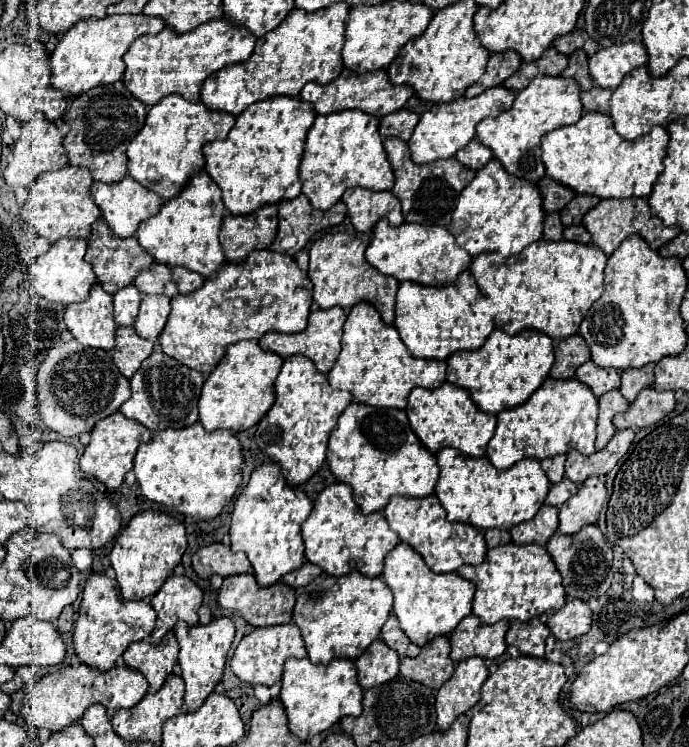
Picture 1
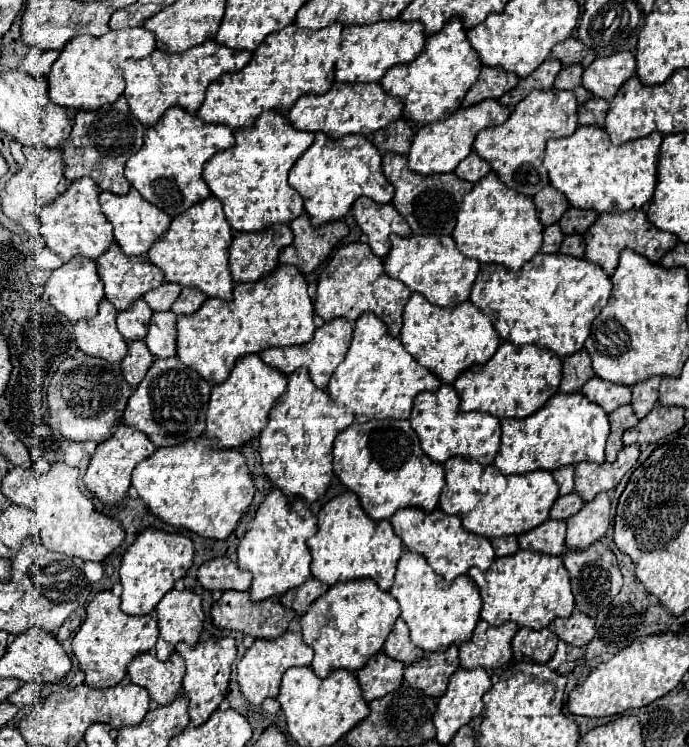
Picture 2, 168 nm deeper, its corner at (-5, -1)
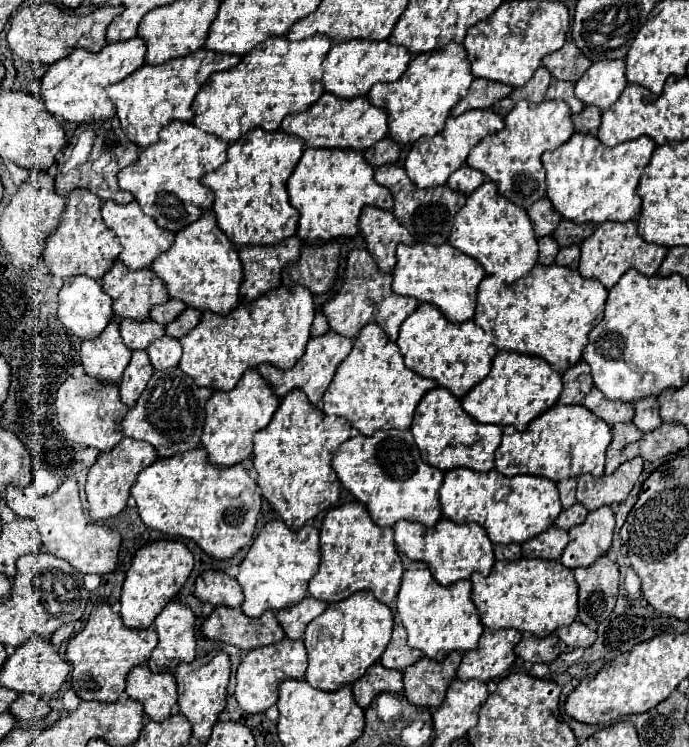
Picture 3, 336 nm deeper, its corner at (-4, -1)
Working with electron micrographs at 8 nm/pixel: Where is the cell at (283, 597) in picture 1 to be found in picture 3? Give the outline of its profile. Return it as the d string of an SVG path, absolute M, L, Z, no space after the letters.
M218 606L202 624L202 636L216 642L232 644L240 650L278 644L284 630L274 612L264 612L260 618L248 618L240 608Z

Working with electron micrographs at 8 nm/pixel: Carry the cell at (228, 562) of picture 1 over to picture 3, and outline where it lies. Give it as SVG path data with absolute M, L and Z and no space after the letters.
M208 570L196 578L194 596L212 606L226 606L238 608L244 602L244 594L240 584L234 578L228 578L224 572Z

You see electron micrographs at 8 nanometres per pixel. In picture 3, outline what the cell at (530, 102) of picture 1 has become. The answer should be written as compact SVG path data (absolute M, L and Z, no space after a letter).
M544 100L542 104L518 102L504 118L504 128L486 136L468 154L466 164L480 170L488 180L498 184L498 194L528 210L536 200L546 196L546 174L540 162L544 150L556 150L574 134L570 108L562 100Z

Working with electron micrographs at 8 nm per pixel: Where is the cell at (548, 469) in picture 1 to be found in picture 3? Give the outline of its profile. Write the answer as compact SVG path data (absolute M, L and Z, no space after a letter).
M576 478L560 480L560 482L558 482L558 492L560 492L562 506L564 506L564 508L570 508L570 504L576 502Z

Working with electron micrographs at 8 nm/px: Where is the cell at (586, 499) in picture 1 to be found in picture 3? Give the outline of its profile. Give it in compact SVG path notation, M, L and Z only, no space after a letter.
M602 506L588 514L586 522L568 530L570 542L560 558L566 568L588 568L598 556L604 556L612 546L614 512Z

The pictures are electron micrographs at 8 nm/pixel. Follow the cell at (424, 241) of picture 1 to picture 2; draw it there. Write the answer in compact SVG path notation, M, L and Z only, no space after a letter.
M391 236L391 250L383 260L385 272L401 280L411 292L423 294L431 304L437 306L457 306L465 302L471 292L471 284L481 268L481 264L473 258L463 256L453 236Z

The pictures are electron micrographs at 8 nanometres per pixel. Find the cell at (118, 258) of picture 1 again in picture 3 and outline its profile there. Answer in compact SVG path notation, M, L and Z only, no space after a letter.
M120 260L104 274L102 288L112 298L112 310L118 318L132 318L138 322L148 320L150 308L170 298L166 296L162 280L158 280L152 270L130 272Z

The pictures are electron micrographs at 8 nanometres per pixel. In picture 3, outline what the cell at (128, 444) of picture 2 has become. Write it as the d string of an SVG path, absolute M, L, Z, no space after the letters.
M122 438L120 444L106 452L100 454L96 464L88 470L88 480L86 480L86 498L88 498L88 514L92 520L106 520L110 516L120 514L126 508L126 500L130 498L130 488L136 482L136 476L150 464L158 460L158 454L152 444L132 440L132 438Z

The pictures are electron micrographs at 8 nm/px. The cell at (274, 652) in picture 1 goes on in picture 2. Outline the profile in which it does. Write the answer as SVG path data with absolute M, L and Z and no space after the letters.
M285 632L275 640L255 640L253 646L245 652L243 660L237 664L237 682L241 692L251 704L261 704L265 698L277 698L281 688L281 676L291 666L309 666L313 652L303 644L301 632Z

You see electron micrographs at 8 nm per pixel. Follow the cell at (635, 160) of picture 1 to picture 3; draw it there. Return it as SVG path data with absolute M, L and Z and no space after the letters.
M574 134L554 152L542 154L548 186L546 196L562 218L576 224L634 220L640 214L640 198L636 194L636 186L640 182L640 172L650 162L654 148L656 144L650 138L636 138L614 148L606 148L594 136Z

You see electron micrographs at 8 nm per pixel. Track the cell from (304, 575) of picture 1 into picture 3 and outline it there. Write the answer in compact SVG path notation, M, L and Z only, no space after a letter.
M306 596L302 602L298 602L296 606L290 606L290 608L284 608L276 614L280 626L284 628L286 632L286 638L290 640L300 640L304 636L304 630L306 626L316 618L320 616L324 610L326 610L326 602L322 600L316 600L312 596Z

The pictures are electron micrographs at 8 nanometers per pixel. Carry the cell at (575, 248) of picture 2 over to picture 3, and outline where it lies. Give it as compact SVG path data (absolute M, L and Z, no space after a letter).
M578 246L560 248L560 252L558 252L558 256L556 256L556 262L558 262L560 266L572 268L572 270L578 268L578 260L580 260L580 248L578 248Z

